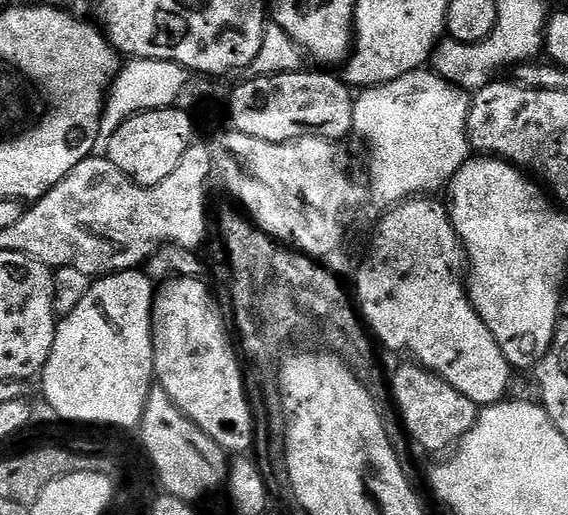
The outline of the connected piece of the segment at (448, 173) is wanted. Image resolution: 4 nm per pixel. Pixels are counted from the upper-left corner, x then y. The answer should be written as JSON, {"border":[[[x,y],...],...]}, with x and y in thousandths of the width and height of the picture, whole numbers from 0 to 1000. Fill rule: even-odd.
{"border":[[[754,132],[727,136],[722,142],[713,142],[711,148],[699,150],[697,155],[678,159],[673,165],[643,169],[629,184],[625,192],[625,254],[639,260],[651,287],[653,307],[651,326],[648,330],[651,361],[648,353],[648,381],[650,386],[653,381],[657,396],[669,404],[667,408],[690,404],[722,383],[771,373],[764,369],[771,369],[776,363],[780,367],[790,359],[790,353],[801,342],[801,334],[805,334],[820,313],[826,313],[831,295],[827,289],[827,270],[822,260],[824,229],[827,225],[831,198],[833,188],[826,177],[796,163],[792,157],[782,155],[780,150]]]}

